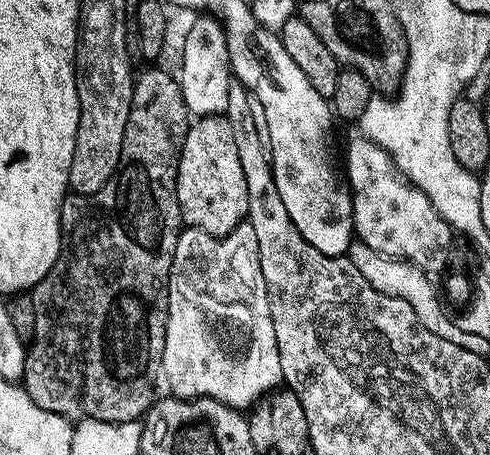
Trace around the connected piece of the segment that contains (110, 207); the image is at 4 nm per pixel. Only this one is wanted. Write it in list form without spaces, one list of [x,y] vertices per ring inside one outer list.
[[[174,83],[170,89],[170,97],[174,102],[167,109],[154,113],[141,121],[141,104],[135,103],[130,107],[128,127],[124,131],[124,143],[120,151],[120,168],[118,172],[100,187],[95,193],[71,192],[62,200],[62,231],[64,240],[62,250],[48,275],[38,285],[34,286],[32,296],[36,309],[35,337],[26,350],[26,366],[24,367],[21,384],[29,397],[38,407],[52,411],[61,417],[71,419],[100,419],[115,425],[117,421],[136,421],[154,404],[154,384],[160,381],[162,356],[164,355],[164,339],[168,323],[168,287],[172,271],[172,255],[176,255],[176,239],[183,228],[182,212],[178,206],[178,160],[182,154],[182,144],[188,135],[192,124],[190,108],[184,103],[181,84]]]

